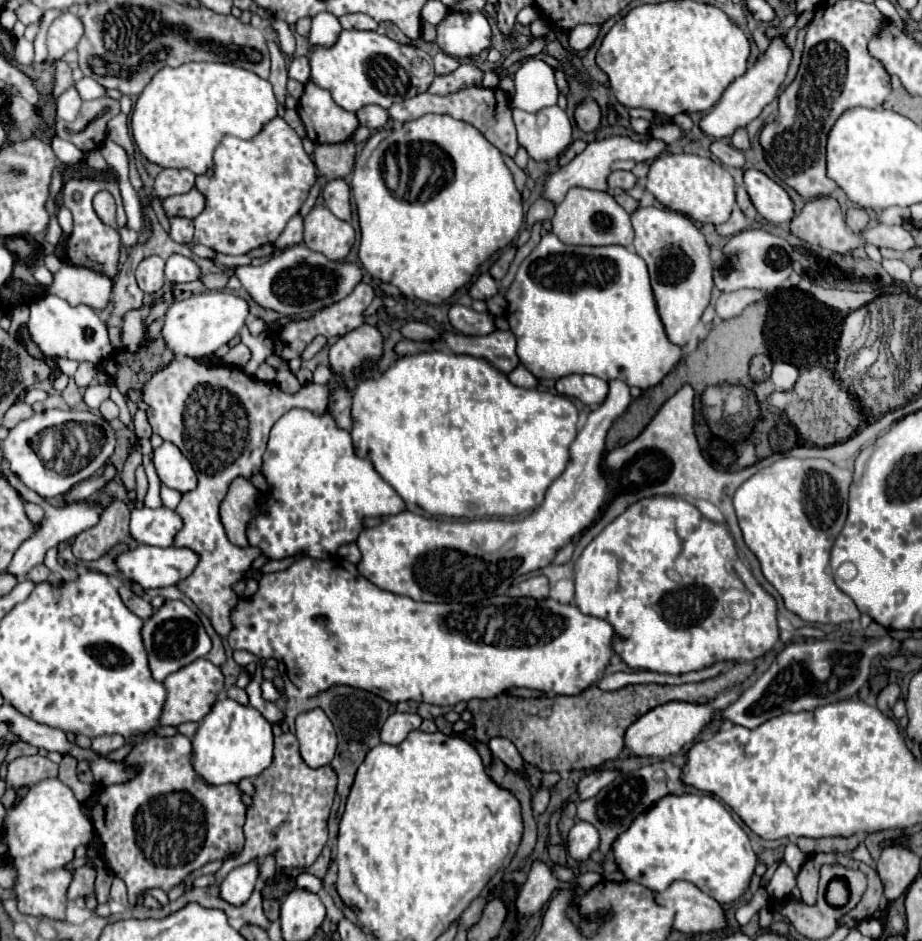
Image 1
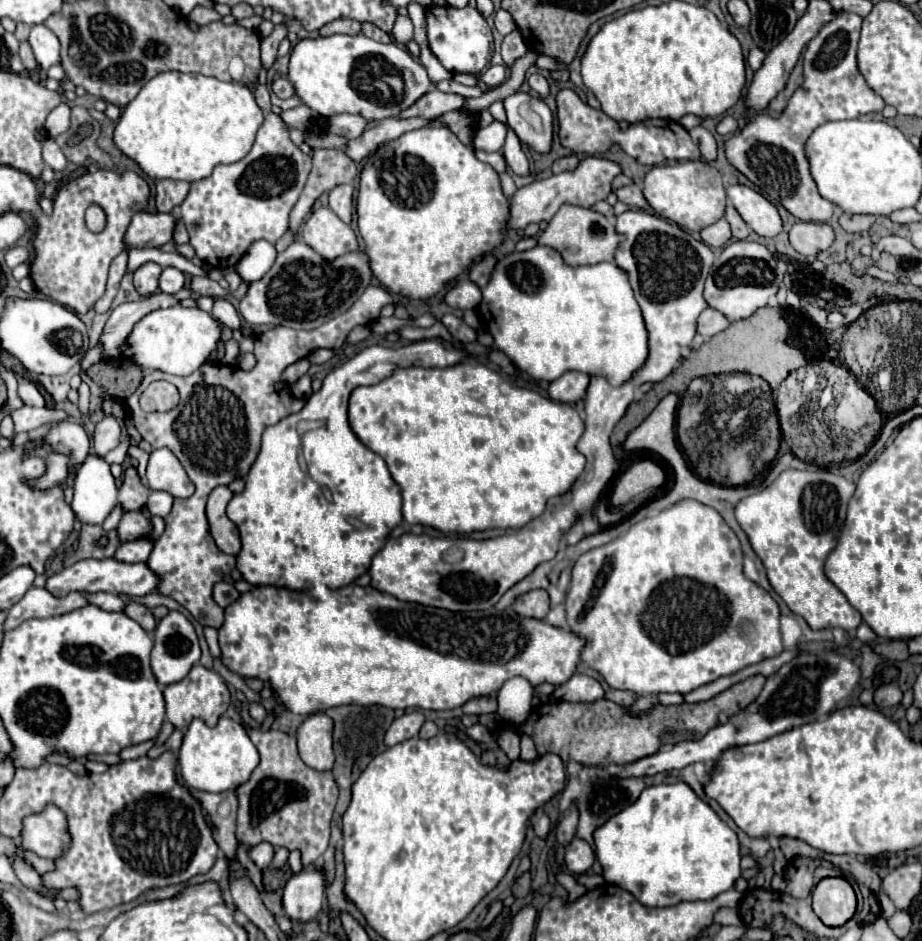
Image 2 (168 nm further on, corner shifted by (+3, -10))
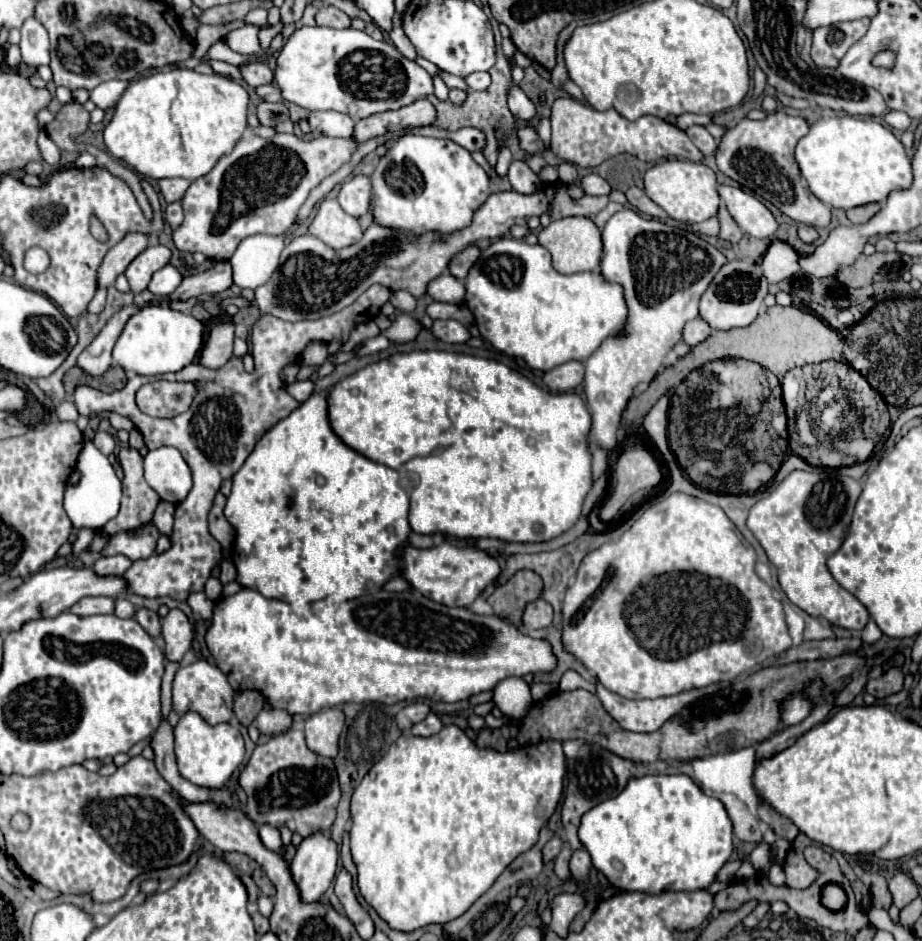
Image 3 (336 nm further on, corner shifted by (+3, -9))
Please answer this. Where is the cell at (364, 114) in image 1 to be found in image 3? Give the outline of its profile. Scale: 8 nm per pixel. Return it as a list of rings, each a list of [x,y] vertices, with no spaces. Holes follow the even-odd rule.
[[[325,110],[325,112],[309,112],[307,122],[311,126],[313,136],[343,136],[349,138],[353,134],[355,122],[341,112]]]

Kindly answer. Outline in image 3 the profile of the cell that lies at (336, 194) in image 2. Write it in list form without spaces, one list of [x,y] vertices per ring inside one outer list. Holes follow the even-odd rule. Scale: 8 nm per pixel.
[[[359,174],[359,176],[353,176],[351,180],[343,182],[337,200],[343,206],[343,210],[355,218],[367,214],[369,206],[371,206],[371,180],[369,180],[369,176]]]

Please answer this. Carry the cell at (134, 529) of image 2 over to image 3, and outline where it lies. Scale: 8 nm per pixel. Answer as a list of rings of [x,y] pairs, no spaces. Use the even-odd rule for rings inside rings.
[[[153,524],[143,526],[141,530],[135,530],[135,532],[121,532],[107,542],[107,546],[101,550],[101,556],[123,554],[129,560],[143,560],[155,552],[157,538],[159,538],[159,532]]]

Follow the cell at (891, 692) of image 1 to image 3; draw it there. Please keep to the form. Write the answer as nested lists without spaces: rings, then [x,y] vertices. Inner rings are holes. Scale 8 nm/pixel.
[[[889,668],[885,674],[881,674],[879,678],[871,678],[865,686],[865,690],[869,694],[873,694],[877,700],[883,700],[889,694],[895,694],[903,688],[903,680],[905,674],[899,668]]]

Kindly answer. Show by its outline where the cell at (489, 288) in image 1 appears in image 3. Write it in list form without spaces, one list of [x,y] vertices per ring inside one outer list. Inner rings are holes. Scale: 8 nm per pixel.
[[[445,272],[427,284],[427,294],[437,302],[461,304],[463,296],[465,296],[465,288],[461,286],[461,280],[453,278],[449,272]]]

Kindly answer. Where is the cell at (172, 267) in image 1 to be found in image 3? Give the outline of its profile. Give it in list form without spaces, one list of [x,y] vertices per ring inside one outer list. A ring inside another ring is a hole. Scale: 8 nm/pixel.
[[[167,264],[165,268],[161,268],[161,270],[157,270],[153,274],[147,290],[153,292],[155,296],[169,296],[171,292],[177,290],[177,286],[181,284],[181,280],[183,280],[181,278],[181,272],[175,266]]]

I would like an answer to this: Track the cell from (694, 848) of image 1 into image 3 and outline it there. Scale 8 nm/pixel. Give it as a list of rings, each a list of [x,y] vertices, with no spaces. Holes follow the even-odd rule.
[[[659,774],[659,776],[631,778],[627,782],[627,786],[623,788],[623,792],[619,792],[615,798],[599,802],[591,810],[587,810],[581,816],[581,824],[579,824],[579,840],[581,840],[583,848],[589,852],[593,866],[599,872],[603,872],[613,886],[623,888],[623,890],[633,890],[633,892],[651,892],[651,894],[661,894],[665,890],[703,890],[703,888],[707,888],[715,880],[715,874],[719,872],[719,868],[729,860],[729,856],[733,852],[733,840],[731,838],[733,838],[733,828],[731,828],[731,820],[725,812],[725,806],[717,798],[705,796],[701,792],[701,788],[697,788],[697,784],[685,774],[671,774],[671,776]]]

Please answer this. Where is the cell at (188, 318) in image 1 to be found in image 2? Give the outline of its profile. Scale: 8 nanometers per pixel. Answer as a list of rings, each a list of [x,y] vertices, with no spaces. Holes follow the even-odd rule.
[[[175,305],[169,309],[157,309],[145,315],[133,327],[129,335],[131,347],[129,351],[125,351],[125,355],[131,357],[143,369],[151,367],[171,375],[189,375],[197,367],[201,367],[209,359],[209,355],[217,349],[221,331],[223,331],[221,321],[199,307]]]

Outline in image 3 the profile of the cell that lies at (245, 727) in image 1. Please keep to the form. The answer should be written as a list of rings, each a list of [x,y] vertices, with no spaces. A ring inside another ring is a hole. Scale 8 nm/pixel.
[[[185,712],[179,718],[173,732],[175,732],[175,758],[179,774],[191,784],[205,788],[221,788],[231,778],[235,768],[243,762],[245,756],[243,736],[231,724],[209,726],[197,712]]]

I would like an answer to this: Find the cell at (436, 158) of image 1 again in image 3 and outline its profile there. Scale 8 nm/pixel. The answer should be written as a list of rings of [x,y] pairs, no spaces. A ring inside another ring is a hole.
[[[405,134],[381,158],[373,176],[375,222],[403,230],[461,230],[489,196],[489,176],[471,154],[451,140]]]

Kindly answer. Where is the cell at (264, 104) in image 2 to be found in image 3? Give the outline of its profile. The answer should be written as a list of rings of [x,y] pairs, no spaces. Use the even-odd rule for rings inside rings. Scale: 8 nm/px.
[[[279,22],[274,26],[259,28],[260,30],[259,30],[258,38],[261,48],[262,49],[268,48],[273,38],[282,31],[282,28],[283,28],[283,24],[281,22]]]

